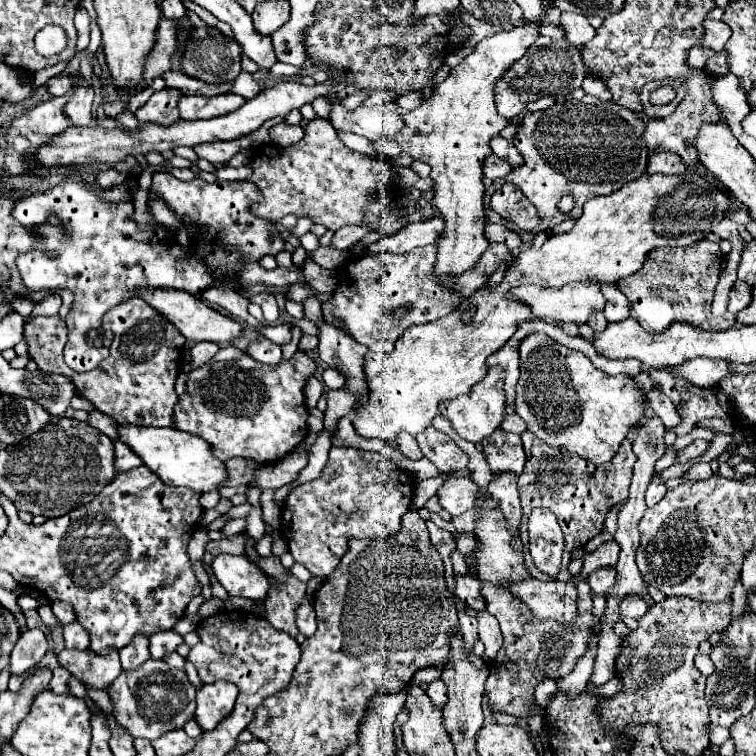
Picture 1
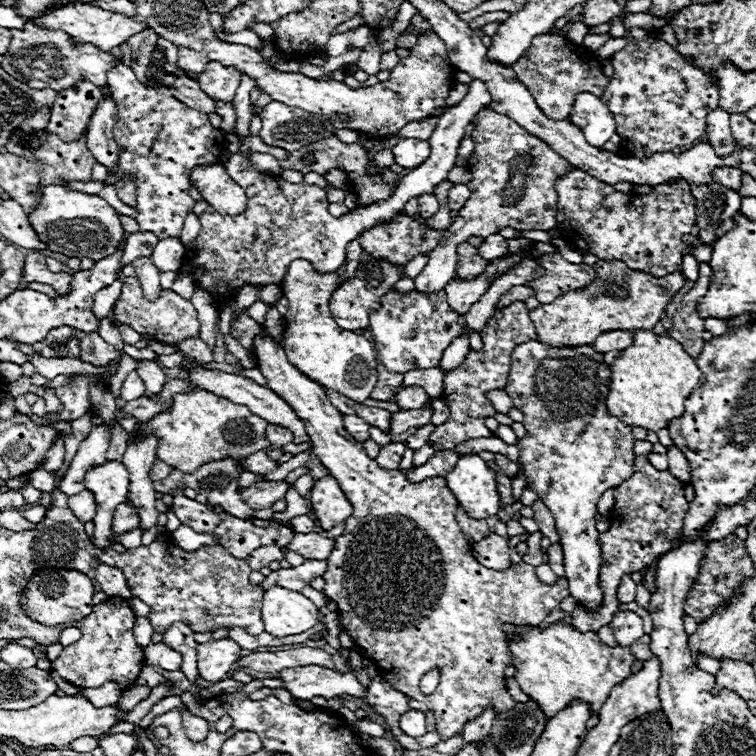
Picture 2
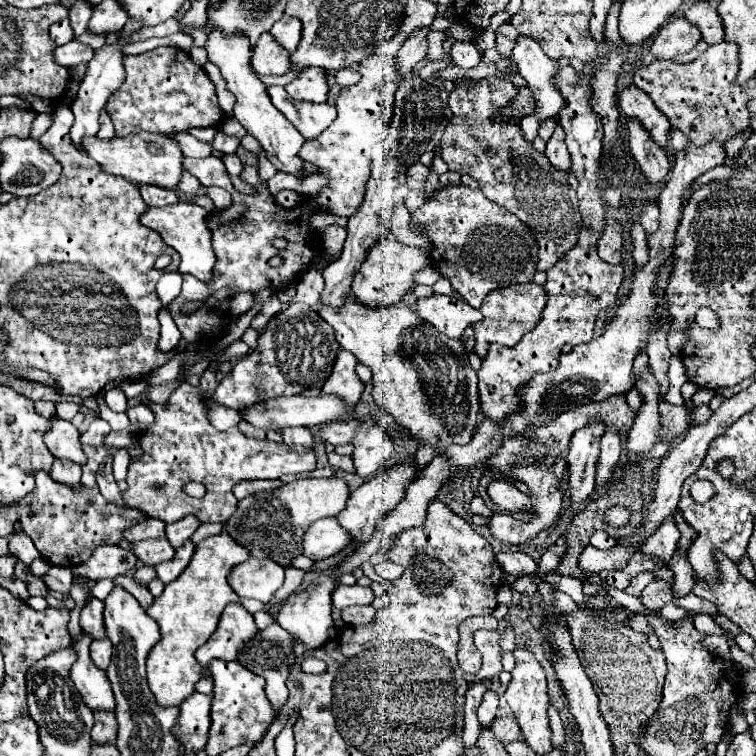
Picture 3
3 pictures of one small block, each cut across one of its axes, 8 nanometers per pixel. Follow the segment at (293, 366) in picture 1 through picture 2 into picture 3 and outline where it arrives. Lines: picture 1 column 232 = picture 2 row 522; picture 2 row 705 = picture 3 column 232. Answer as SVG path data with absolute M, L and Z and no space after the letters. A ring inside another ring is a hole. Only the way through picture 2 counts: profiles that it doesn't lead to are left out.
M178 380L178 388L170 394L168 404L154 404L148 400L142 400L144 406L148 406L156 420L154 424L140 432L136 442L142 448L142 456L138 460L130 462L128 468L128 490L122 494L124 502L136 510L142 510L146 516L152 518L160 518L164 522L178 522L184 516L196 516L200 522L226 522L234 512L236 512L236 496L232 494L232 488L242 482L242 480L266 480L266 478L280 478L286 474L302 474L302 472L310 472L316 468L316 456L312 450L304 448L296 450L284 444L276 444L276 442L264 442L264 440L254 440L244 436L238 426L232 426L228 432L218 432L212 422L210 422L210 408L204 402L202 394L192 388L186 380ZM190 480L198 480L206 486L206 494L202 498L192 498L184 492L184 484ZM154 484L162 484L162 490L154 490Z

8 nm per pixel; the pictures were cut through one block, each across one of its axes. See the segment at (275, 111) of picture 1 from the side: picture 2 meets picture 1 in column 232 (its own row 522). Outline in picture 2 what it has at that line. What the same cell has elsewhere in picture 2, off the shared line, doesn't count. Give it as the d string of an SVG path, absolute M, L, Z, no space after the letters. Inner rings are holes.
M122 504L122 506L118 506L118 510L114 510L114 522L112 522L114 534L124 534L138 526L140 526L140 518L138 518L136 510L130 508L128 504Z

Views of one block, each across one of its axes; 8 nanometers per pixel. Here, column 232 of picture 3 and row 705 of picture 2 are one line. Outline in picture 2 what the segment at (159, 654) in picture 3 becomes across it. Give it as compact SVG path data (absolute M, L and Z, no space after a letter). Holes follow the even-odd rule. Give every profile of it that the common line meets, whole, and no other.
M554 622L548 628L540 630L540 626L504 626L504 634L520 634L520 638L510 642L512 666L516 668L518 686L534 698L546 716L552 718L560 710L564 710L572 700L584 700L590 704L592 714L598 714L602 704L606 702L610 690L630 676L630 666L634 656L628 646L608 646L604 644L596 632L578 632L570 624Z

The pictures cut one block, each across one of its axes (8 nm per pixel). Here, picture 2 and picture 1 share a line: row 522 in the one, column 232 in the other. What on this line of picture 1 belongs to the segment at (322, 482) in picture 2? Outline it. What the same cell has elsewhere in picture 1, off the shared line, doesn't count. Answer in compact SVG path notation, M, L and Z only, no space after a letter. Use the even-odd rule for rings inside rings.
M140 286L136 288L136 296L144 298L158 314L162 314L164 318L168 318L168 322L172 322L182 336L186 336L188 340L200 342L200 340L210 340L216 344L230 344L238 334L240 334L240 326L236 320L222 316L220 312L208 308L202 300L194 298L192 294L184 292L184 290L174 290L174 288L150 288L150 286Z

